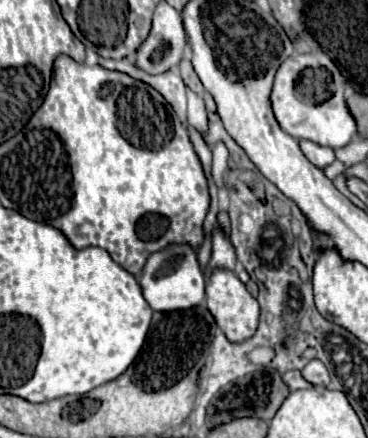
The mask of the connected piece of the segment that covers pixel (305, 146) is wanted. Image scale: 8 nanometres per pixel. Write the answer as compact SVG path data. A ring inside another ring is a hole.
M300 139L298 145L300 145L304 157L306 157L310 163L314 163L316 167L320 167L320 169L322 169L324 165L328 165L330 161L334 161L334 151L328 149L328 147L320 147L320 145L316 145L316 143L312 143L312 141L306 141L306 139Z

